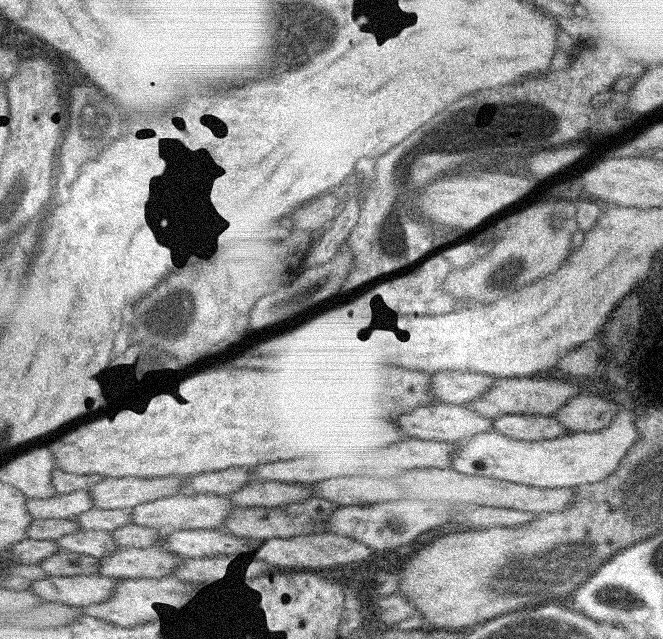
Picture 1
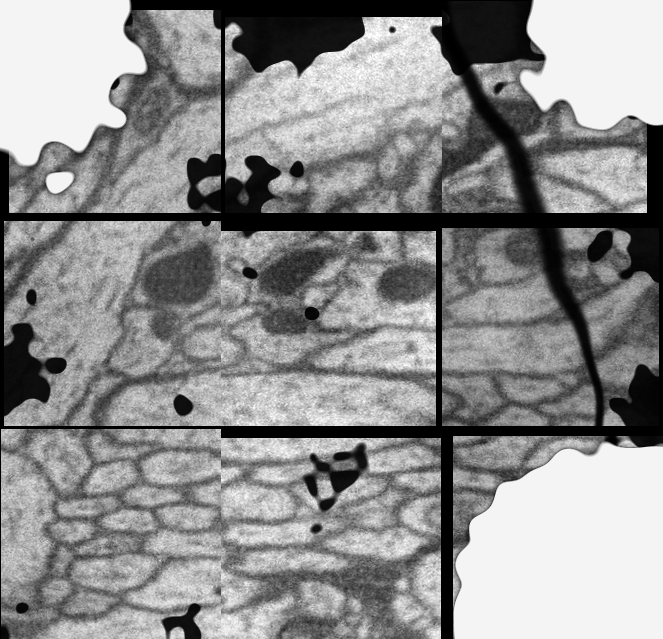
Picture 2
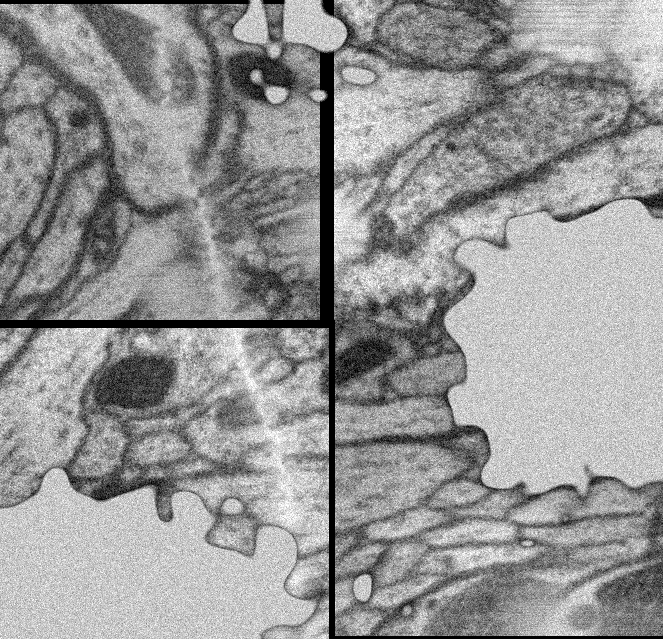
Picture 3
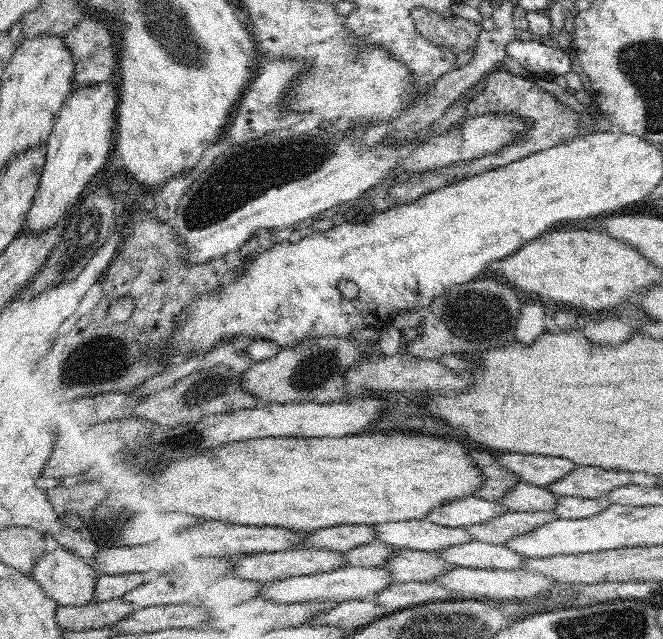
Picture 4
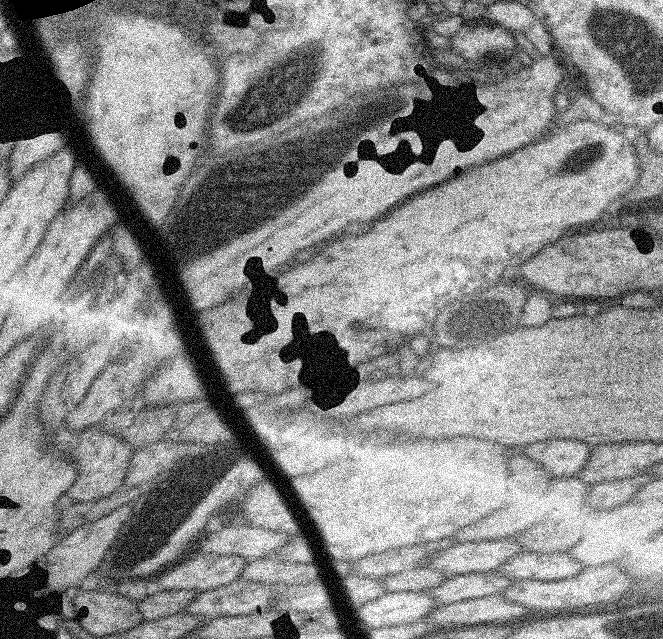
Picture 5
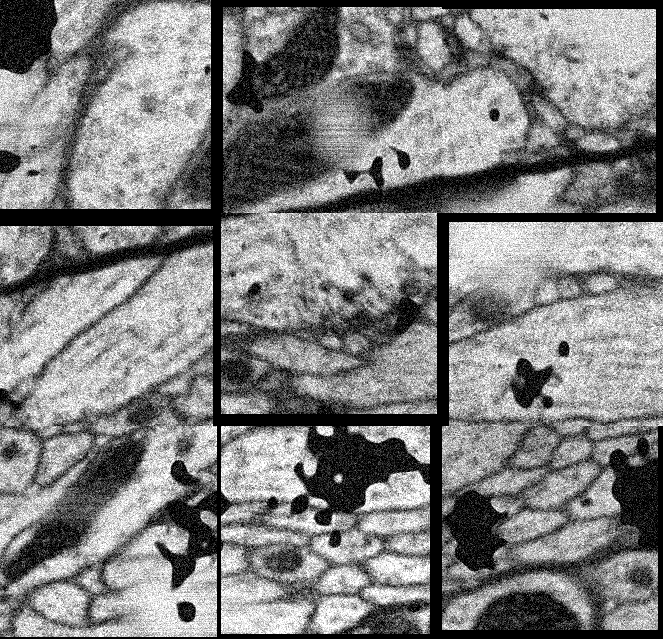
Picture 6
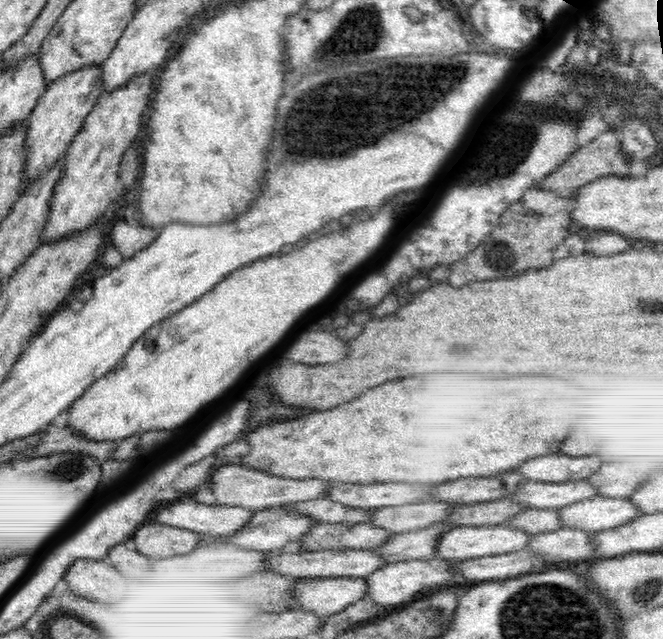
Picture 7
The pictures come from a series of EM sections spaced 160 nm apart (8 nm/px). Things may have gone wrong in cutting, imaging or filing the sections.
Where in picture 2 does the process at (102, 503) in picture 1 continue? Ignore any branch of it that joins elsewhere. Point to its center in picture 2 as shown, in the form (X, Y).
(167, 468)

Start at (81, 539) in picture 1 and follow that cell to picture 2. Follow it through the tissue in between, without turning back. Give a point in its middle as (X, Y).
(124, 520)

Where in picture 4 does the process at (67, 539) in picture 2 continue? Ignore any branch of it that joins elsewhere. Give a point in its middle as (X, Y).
(103, 613)

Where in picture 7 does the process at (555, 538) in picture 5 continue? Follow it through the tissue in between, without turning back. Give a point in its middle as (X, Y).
(619, 478)

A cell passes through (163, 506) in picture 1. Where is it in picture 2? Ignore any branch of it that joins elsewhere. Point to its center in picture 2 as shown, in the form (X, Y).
(243, 501)

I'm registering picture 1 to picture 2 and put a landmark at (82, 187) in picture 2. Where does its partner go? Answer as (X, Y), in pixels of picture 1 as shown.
(37, 223)

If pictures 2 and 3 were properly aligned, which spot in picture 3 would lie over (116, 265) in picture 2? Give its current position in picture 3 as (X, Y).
(89, 362)

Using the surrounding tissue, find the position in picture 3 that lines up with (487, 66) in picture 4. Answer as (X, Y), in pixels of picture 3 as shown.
(490, 68)

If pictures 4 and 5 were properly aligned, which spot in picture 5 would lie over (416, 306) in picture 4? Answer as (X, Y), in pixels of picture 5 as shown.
(415, 315)

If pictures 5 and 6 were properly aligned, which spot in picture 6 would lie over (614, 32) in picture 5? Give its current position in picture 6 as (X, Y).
(558, 43)

